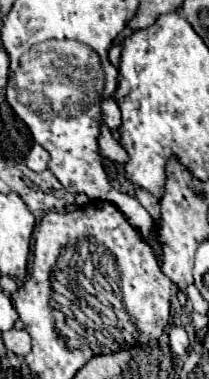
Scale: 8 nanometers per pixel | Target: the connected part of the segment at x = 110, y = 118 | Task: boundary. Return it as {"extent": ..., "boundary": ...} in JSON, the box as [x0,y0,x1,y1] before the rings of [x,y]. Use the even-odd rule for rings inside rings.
{"extent":[100,97,120,129],"boundary":[[[112,97],[102,99],[100,109],[102,109],[102,121],[104,121],[110,129],[118,129],[118,125],[120,125],[120,109],[118,109],[116,101],[114,101]]]}

